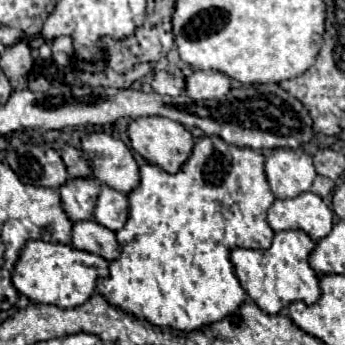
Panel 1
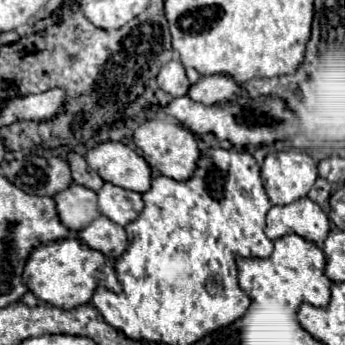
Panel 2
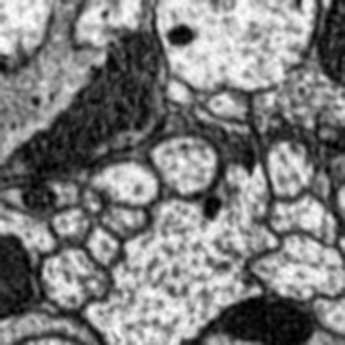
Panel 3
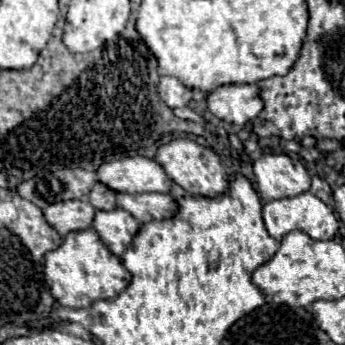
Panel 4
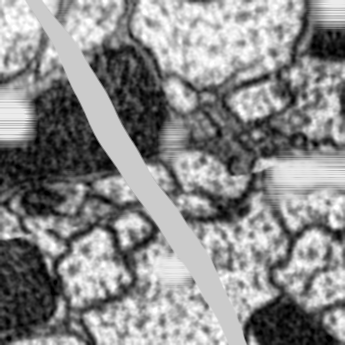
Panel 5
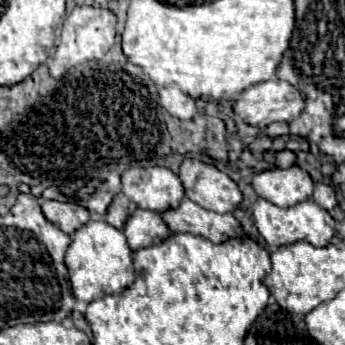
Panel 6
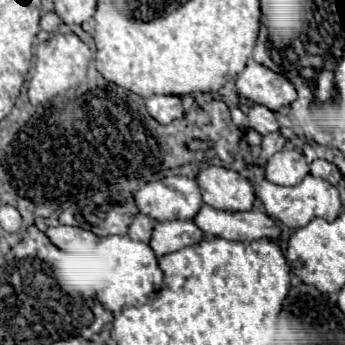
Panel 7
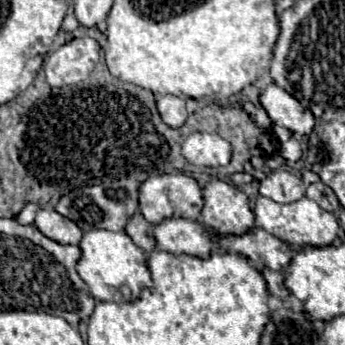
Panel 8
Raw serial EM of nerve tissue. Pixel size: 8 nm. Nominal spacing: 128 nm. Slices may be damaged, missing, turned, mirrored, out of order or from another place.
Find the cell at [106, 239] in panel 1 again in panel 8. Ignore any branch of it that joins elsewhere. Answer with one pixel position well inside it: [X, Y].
[175, 236]

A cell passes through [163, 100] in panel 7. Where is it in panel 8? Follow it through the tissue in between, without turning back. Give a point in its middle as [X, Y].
[172, 109]

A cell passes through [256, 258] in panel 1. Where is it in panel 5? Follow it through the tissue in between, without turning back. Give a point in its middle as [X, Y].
[320, 271]

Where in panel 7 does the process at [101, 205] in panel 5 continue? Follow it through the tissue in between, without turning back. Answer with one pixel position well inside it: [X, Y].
[142, 228]

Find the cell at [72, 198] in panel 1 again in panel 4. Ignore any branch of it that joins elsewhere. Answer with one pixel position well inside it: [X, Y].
[65, 216]

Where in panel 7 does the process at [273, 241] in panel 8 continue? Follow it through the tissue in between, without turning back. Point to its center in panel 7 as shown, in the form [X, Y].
[242, 227]

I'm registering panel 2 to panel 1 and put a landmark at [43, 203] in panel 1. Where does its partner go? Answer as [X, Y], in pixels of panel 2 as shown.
[40, 204]

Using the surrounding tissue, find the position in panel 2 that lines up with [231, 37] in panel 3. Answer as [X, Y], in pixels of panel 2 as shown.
[241, 14]

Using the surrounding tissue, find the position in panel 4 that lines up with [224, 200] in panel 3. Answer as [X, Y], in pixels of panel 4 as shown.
[227, 189]

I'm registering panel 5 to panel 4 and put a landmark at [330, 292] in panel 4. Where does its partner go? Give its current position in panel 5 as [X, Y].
[337, 297]

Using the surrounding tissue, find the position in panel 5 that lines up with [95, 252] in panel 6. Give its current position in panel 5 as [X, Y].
[96, 257]

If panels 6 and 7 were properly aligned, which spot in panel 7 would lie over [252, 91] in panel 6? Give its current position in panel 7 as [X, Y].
[238, 79]

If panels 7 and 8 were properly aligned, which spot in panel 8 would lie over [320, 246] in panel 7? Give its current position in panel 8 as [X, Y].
[311, 269]

